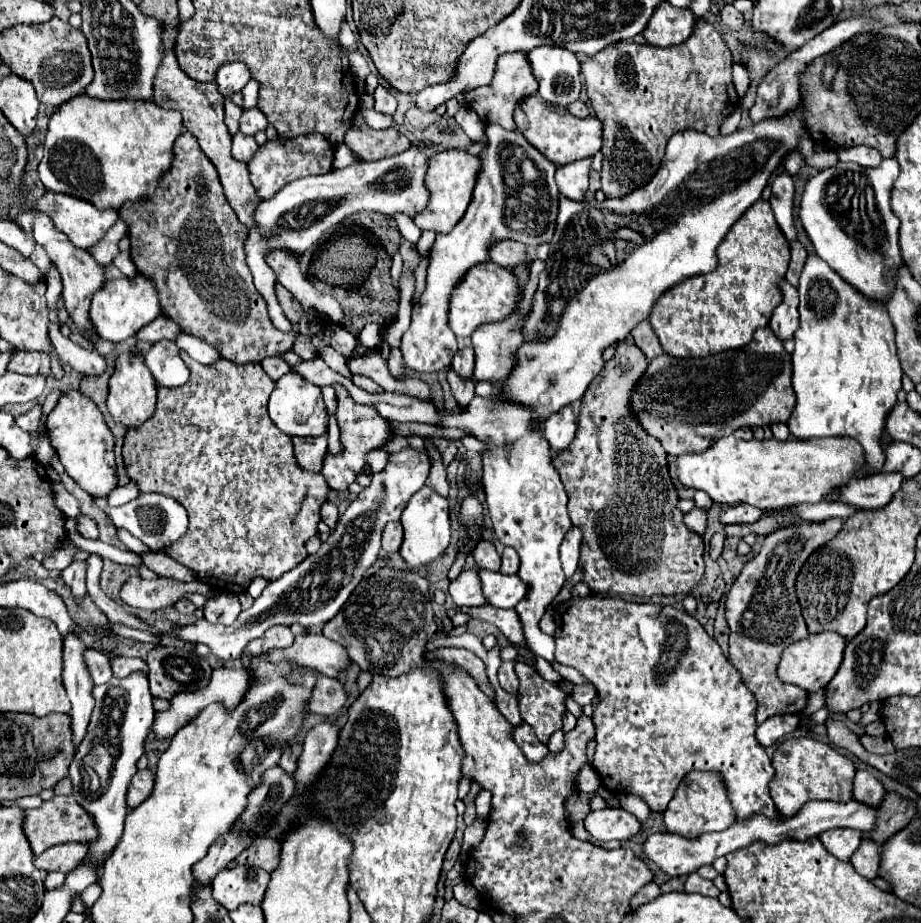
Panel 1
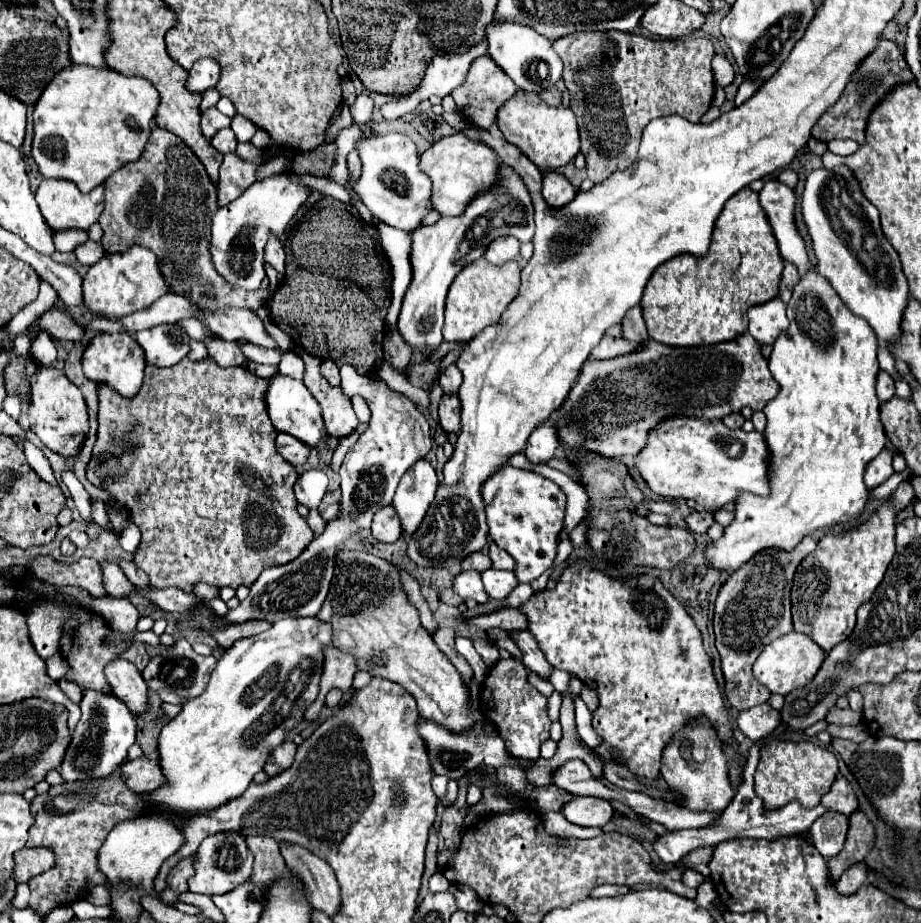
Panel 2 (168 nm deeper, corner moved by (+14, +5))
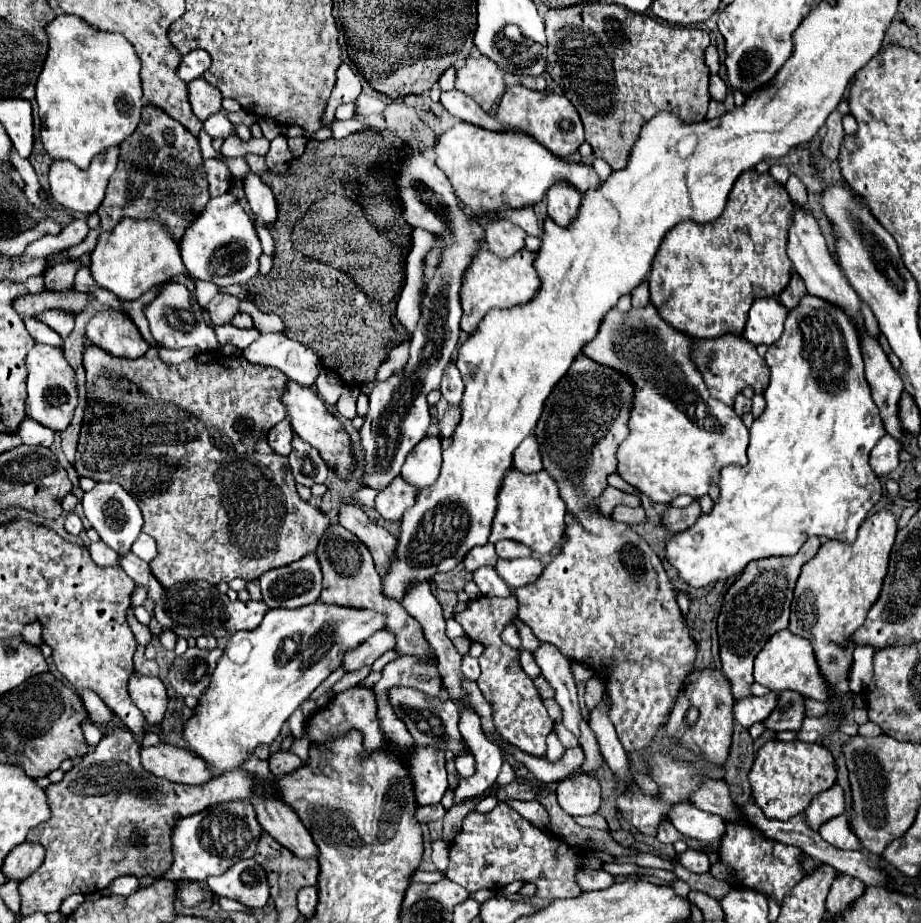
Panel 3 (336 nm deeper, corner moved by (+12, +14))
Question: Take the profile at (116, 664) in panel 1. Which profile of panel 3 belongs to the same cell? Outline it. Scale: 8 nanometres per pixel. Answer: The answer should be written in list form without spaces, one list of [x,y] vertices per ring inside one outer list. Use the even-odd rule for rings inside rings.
[[[133,671],[129,677],[129,695],[131,701],[143,711],[149,723],[155,725],[163,719],[163,713],[167,709],[167,693],[159,677],[141,675]]]

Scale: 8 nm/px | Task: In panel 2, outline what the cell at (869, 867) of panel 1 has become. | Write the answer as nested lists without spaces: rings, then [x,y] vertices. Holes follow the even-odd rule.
[[[857,862],[853,864],[849,870],[845,870],[845,874],[835,882],[835,890],[843,896],[851,896],[855,894],[863,884],[867,882],[865,878],[865,864]]]

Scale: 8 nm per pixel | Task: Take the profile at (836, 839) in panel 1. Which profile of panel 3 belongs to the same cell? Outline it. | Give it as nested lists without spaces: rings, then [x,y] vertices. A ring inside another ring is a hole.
[[[845,815],[833,817],[831,821],[825,821],[819,827],[819,835],[833,847],[839,847],[839,849],[861,849],[859,847],[859,839],[851,833],[849,819]]]

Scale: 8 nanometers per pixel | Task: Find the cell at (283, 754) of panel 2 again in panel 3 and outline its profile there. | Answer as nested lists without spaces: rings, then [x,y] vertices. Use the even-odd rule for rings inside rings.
[[[277,749],[277,751],[271,753],[271,757],[269,757],[269,769],[271,769],[271,773],[277,775],[277,777],[287,775],[287,773],[295,771],[295,769],[301,767],[301,765],[303,765],[303,761],[301,761],[295,753],[291,753],[291,751],[281,751],[281,749]]]

